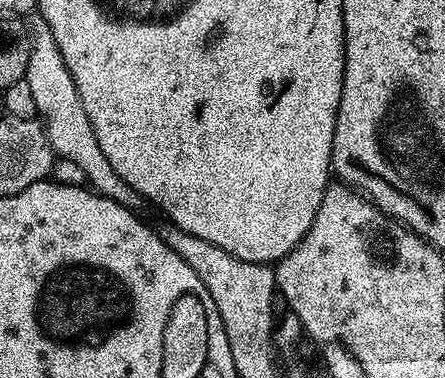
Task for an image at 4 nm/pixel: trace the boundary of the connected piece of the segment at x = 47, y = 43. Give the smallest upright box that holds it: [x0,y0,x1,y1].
[24,22,147,213]

